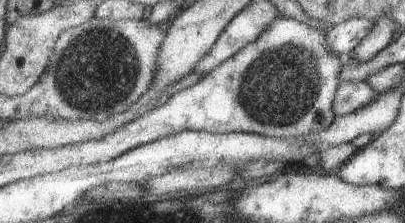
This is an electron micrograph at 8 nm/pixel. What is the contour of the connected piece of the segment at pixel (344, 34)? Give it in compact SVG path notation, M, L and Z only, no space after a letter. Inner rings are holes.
M352 18L330 25L325 34L325 42L334 55L344 57L368 35L374 24L374 20Z

